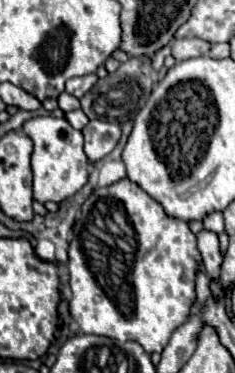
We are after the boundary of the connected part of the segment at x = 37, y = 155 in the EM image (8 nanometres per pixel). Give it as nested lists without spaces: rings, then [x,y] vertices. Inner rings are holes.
[[[39,116],[21,126],[21,132],[33,140],[31,170],[33,170],[33,198],[41,204],[63,202],[79,192],[89,178],[89,160],[83,154],[83,134],[75,130],[65,118]]]

